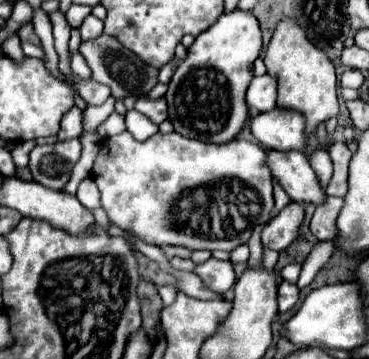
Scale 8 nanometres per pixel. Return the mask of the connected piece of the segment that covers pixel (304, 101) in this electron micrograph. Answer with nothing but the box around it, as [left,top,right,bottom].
[265,20,339,136]

